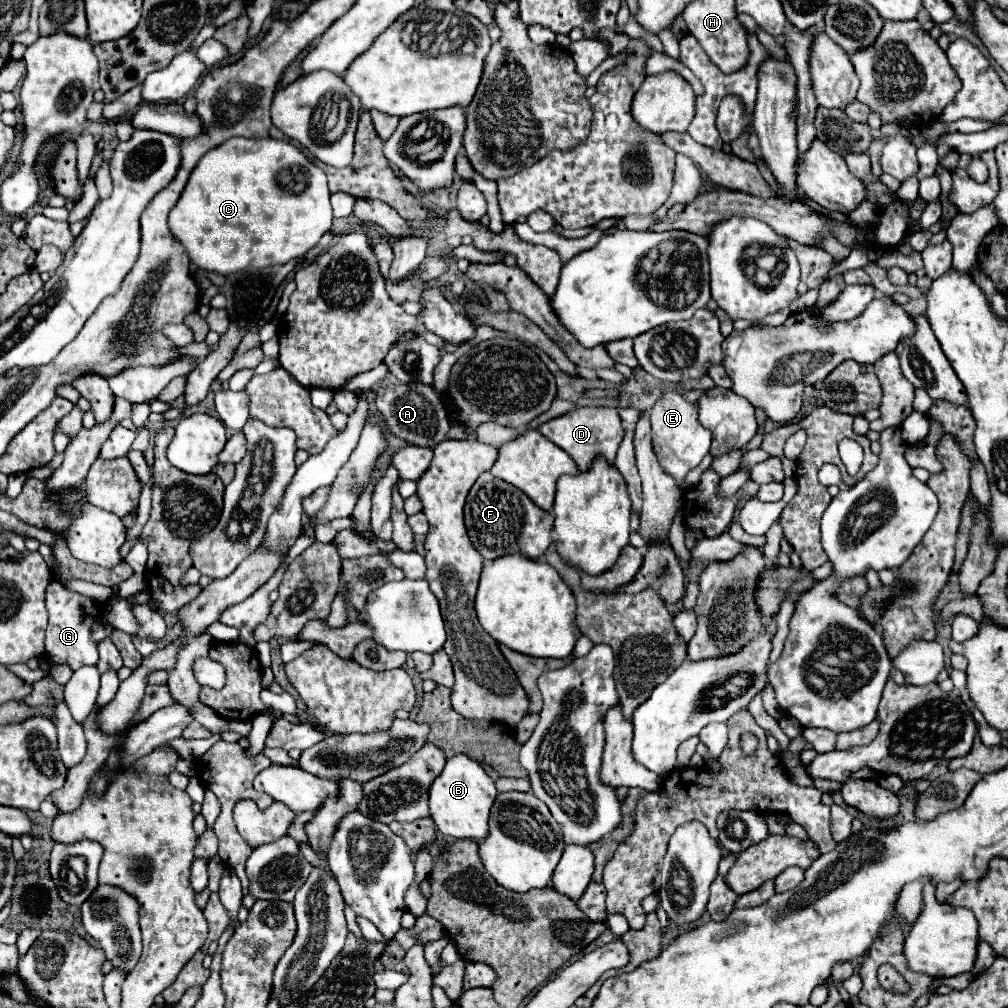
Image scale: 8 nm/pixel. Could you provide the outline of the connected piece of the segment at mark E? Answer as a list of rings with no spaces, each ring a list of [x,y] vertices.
[[[665,392],[655,406],[649,410],[651,432],[653,432],[653,450],[661,468],[675,478],[677,486],[683,486],[691,468],[695,468],[707,454],[711,446],[711,432],[703,428],[697,420],[697,404],[687,402],[681,394]]]

